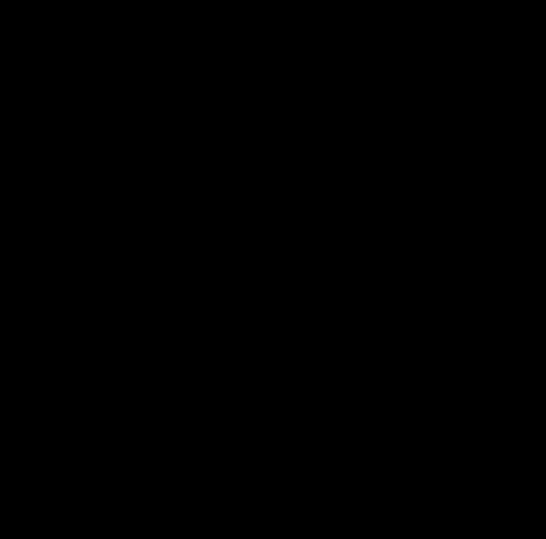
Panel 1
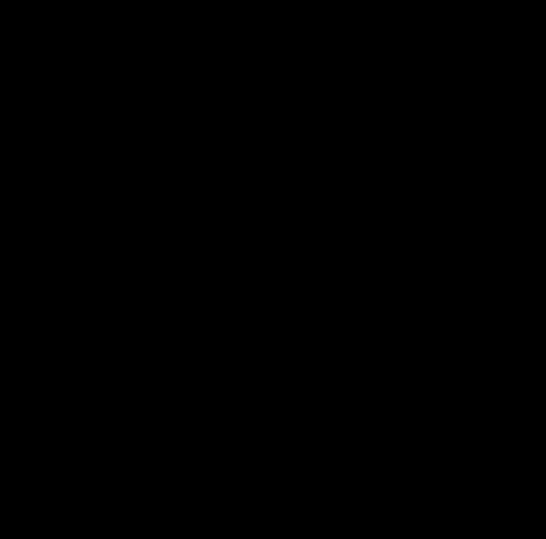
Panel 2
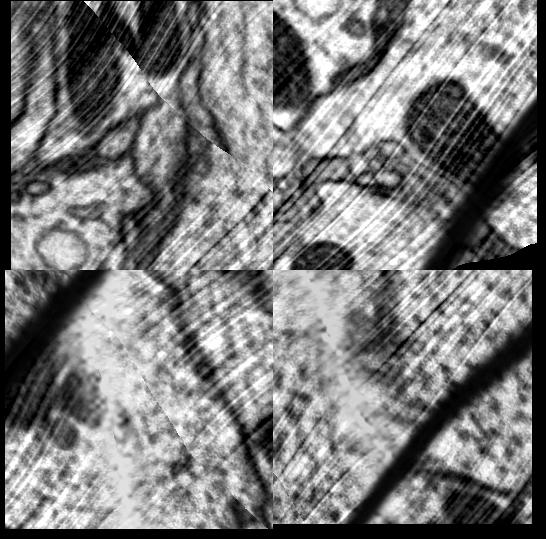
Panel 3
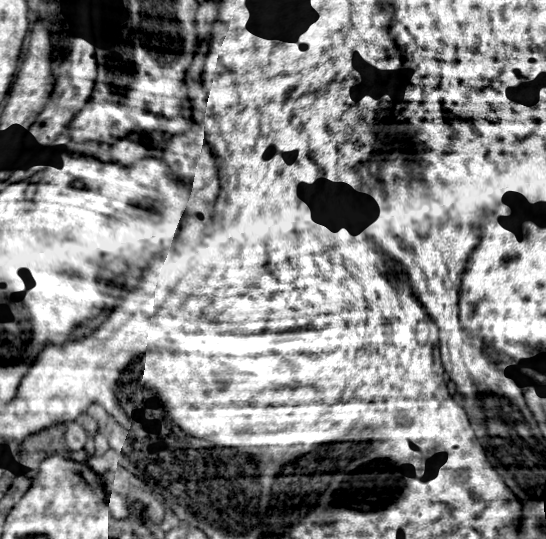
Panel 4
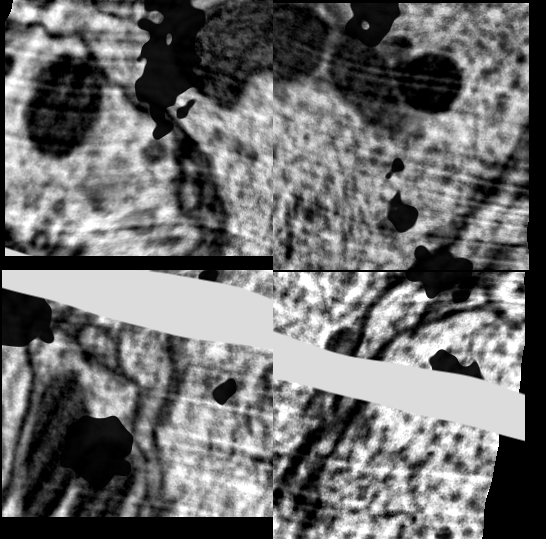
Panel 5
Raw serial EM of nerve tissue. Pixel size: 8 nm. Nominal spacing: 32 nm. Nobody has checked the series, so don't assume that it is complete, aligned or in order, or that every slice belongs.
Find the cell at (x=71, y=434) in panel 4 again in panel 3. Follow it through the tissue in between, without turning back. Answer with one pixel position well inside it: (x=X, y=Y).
(x=357, y=165)

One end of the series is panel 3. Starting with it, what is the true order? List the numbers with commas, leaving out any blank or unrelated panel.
3, 5, 4

